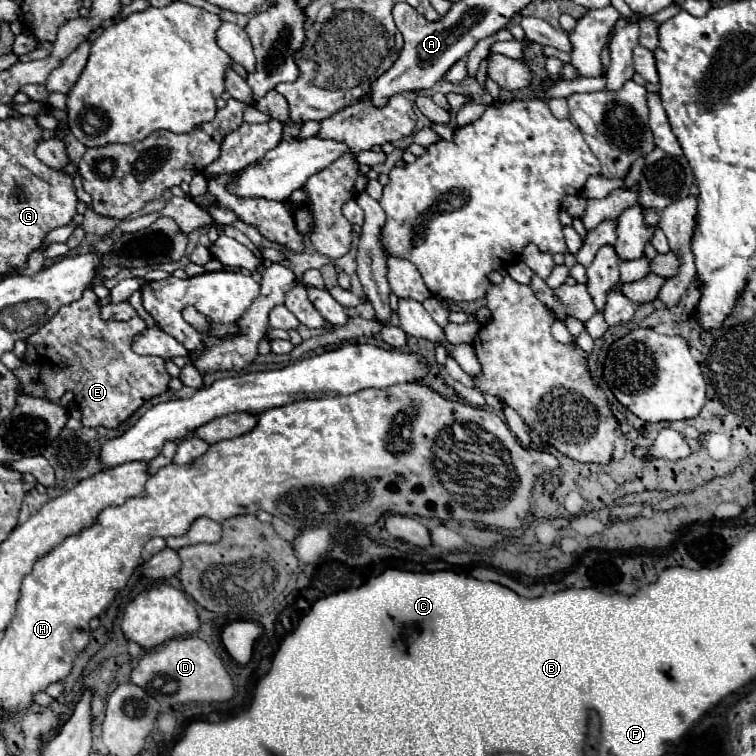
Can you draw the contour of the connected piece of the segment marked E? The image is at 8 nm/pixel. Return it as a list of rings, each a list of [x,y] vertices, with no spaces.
[[[92,288],[84,292],[84,296],[68,306],[62,306],[56,316],[46,322],[40,332],[32,334],[26,344],[28,350],[24,354],[22,366],[12,370],[12,374],[18,378],[18,390],[20,394],[28,396],[38,396],[46,398],[50,402],[58,402],[64,392],[74,392],[74,402],[82,412],[82,424],[88,428],[118,428],[122,422],[126,422],[146,400],[162,394],[168,390],[170,374],[164,368],[162,358],[154,356],[138,356],[132,352],[130,344],[132,338],[146,328],[146,322],[140,316],[130,318],[128,322],[106,322],[100,316],[100,306],[98,306],[98,296],[94,294]]]

